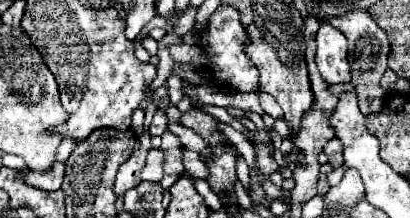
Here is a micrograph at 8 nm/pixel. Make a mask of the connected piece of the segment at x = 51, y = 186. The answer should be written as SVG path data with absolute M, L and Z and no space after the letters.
M56 162L52 172L28 172L26 176L18 172L18 176L20 180L26 180L26 184L30 186L36 186L42 190L58 190L64 178L64 168L66 168L64 162Z

